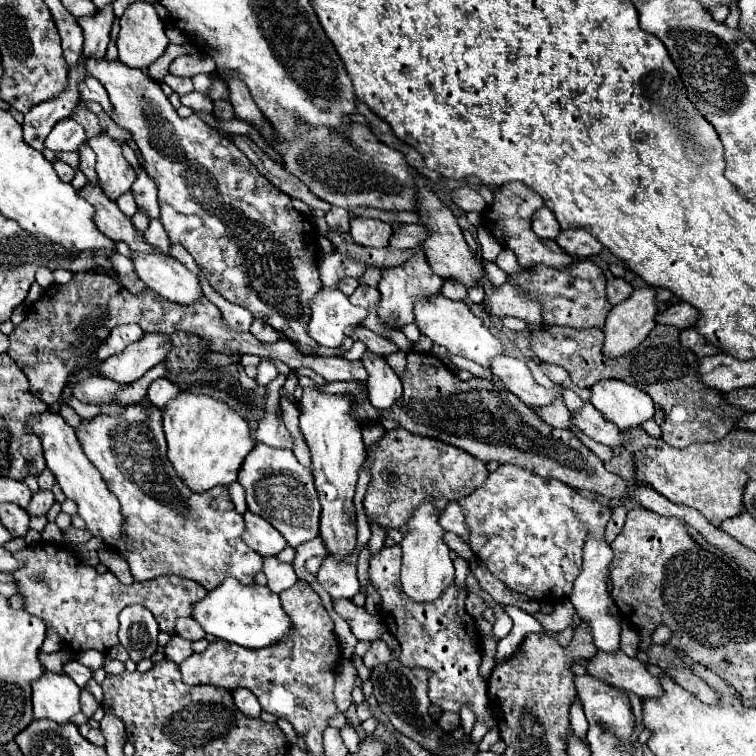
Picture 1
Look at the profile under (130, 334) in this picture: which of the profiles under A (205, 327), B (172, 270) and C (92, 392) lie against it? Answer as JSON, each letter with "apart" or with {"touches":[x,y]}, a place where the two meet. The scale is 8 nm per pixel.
{"A":{"touches":[110,332]},"B":"apart","C":"apart"}

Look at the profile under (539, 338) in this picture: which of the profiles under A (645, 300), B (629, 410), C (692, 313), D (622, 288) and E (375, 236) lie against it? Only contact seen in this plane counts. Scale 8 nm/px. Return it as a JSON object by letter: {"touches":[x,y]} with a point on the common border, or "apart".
{"A":{"touches":[627,351]},"B":{"touches":[630,385]},"C":{"touches":[669,325]},"D":"apart","E":"apart"}

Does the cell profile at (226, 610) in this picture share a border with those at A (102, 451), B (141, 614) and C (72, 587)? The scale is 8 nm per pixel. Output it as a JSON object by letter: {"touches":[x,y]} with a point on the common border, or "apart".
{"A":{"touches":[237,582]},"B":"apart","C":{"touches":[199,602]}}

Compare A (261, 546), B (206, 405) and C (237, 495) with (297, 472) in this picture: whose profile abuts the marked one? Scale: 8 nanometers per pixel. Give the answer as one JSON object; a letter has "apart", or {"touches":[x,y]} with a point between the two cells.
{"A":{"touches":[271,524]},"B":{"touches":[242,461]},"C":{"touches":[245,494]}}

